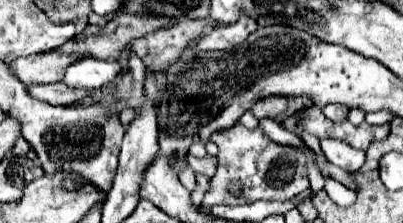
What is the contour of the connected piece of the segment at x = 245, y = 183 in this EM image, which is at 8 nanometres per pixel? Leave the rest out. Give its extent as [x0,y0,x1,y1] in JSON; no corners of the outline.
[202,124,308,207]

